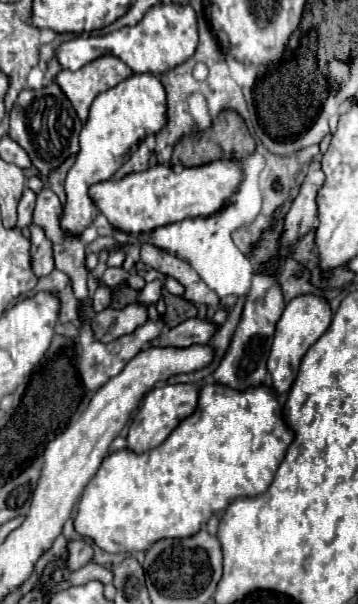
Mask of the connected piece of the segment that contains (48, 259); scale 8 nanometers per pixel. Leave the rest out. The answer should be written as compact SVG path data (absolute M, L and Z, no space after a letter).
M30 225L32 231L32 247L30 247L30 255L32 255L32 271L36 277L44 277L50 275L54 271L54 255L52 255L52 243L46 239L44 231L36 225Z

